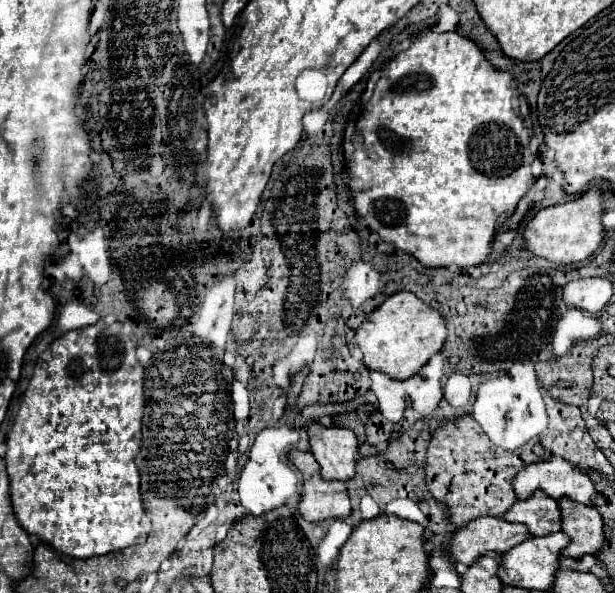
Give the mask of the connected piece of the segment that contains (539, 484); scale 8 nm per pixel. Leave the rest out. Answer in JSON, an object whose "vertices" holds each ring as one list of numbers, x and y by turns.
{"vertices":[[551,456,549,460,535,462,529,468,521,470,515,478,515,494,519,500,533,496,537,490,543,490,555,500,563,496,591,506,597,490,587,472,577,470,571,462,561,456]]}

